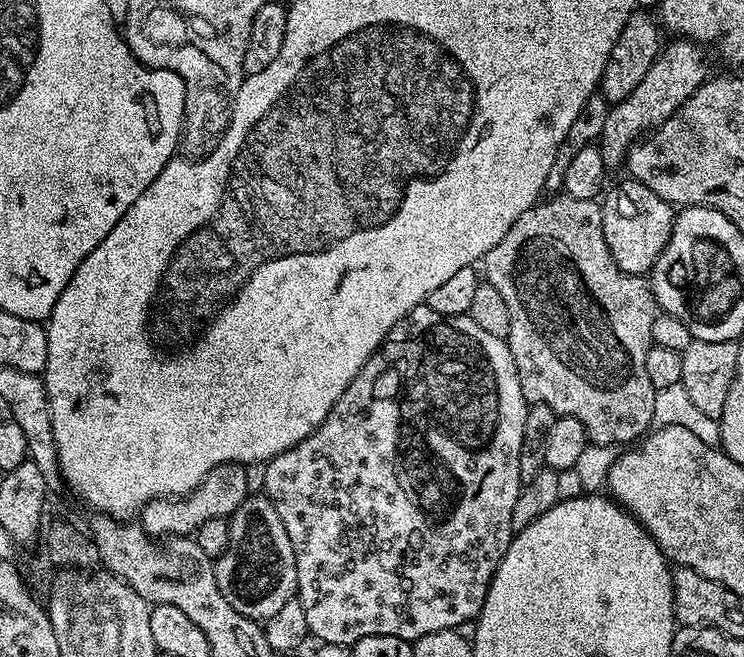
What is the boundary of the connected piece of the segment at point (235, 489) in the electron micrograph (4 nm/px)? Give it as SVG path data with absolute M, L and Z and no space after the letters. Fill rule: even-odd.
M219 464L206 474L204 481L193 492L183 498L151 500L139 513L138 520L145 532L153 538L175 538L195 533L204 524L220 522L238 511L242 502L247 500L246 467L242 464Z

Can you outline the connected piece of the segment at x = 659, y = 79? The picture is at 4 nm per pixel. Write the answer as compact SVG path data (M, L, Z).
M676 38L673 44L661 51L657 60L652 63L650 70L622 102L611 105L606 114L606 126L602 126L602 134L598 147L602 154L605 169L612 170L625 163L628 151L645 134L666 123L670 117L681 108L686 101L709 79L708 64L704 61L704 52L699 43L687 38Z

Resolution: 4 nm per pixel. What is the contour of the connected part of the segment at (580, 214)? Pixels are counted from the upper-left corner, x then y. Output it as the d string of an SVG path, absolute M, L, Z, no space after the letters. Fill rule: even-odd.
M556 194L548 199L552 200L541 199L533 204L530 210L523 212L518 218L518 222L514 222L514 226L510 226L510 230L506 230L506 238L502 238L502 242L498 242L498 246L494 246L494 250L486 253L482 261L482 276L487 284L494 286L494 290L498 290L498 294L502 294L502 298L506 302L510 314L508 349L516 363L518 382L522 386L522 394L528 403L550 406L550 410L554 410L557 416L578 418L578 422L582 422L582 426L586 426L586 434L591 443L628 446L639 441L654 424L652 416L658 390L654 386L650 386L650 378L646 375L646 354L653 346L654 318L658 314L652 286L644 276L626 274L614 262L610 248L606 246L606 238L602 234L602 210L596 200L570 198L563 194Z

